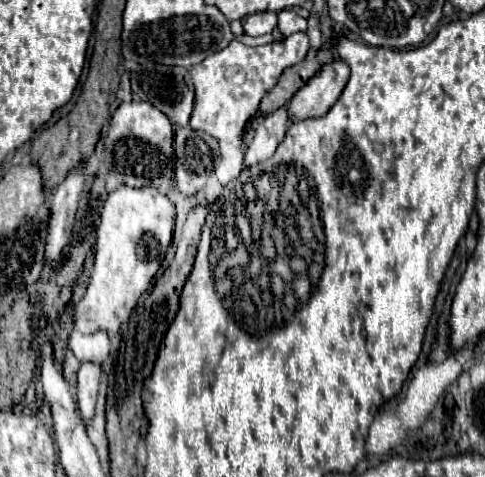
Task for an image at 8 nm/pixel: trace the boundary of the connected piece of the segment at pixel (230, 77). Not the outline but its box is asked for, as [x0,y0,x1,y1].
[189,33,309,185]

